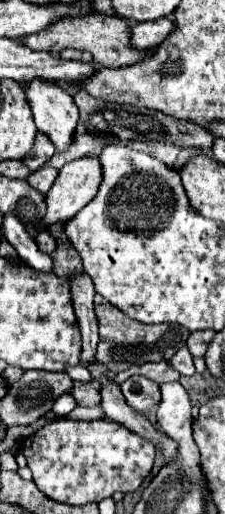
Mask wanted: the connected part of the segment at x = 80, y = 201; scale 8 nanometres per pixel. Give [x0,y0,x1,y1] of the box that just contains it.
[41,155,101,225]

